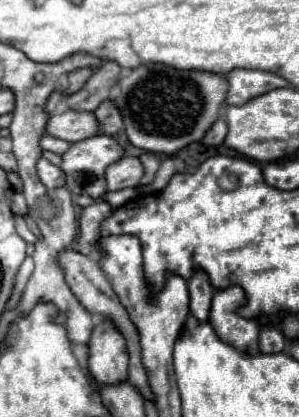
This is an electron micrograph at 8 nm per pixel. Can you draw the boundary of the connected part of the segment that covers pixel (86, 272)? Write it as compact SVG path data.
M68 249L68 251L60 253L60 265L62 265L62 269L64 269L64 275L66 275L66 283L68 283L68 287L70 287L72 293L80 299L80 303L82 303L90 313L100 313L100 315L104 315L106 319L112 319L114 325L118 327L118 331L126 337L128 353L130 353L128 381L130 381L130 383L142 393L144 399L154 401L154 393L152 393L150 383L148 383L148 373L146 373L146 369L144 369L144 365L142 365L142 349L140 349L140 337L138 337L138 331L136 331L134 323L130 321L128 311L122 307L118 295L114 293L110 279L108 279L106 273L100 269L96 257L86 257L86 255L78 253L78 251Z

